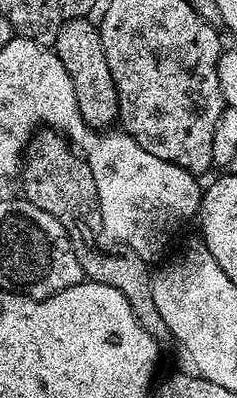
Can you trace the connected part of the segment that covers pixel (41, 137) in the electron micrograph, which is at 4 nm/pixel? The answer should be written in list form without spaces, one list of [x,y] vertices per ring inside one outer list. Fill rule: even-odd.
[[[42,129],[25,144],[24,158],[20,163],[21,194],[36,209],[44,209],[44,213],[52,213],[60,225],[68,233],[74,250],[78,252],[78,260],[82,266],[82,274],[89,282],[112,285],[112,289],[120,289],[124,297],[132,305],[134,320],[159,341],[171,338],[168,325],[164,325],[164,317],[160,317],[160,309],[156,309],[156,301],[152,301],[152,274],[147,260],[141,259],[132,249],[122,247],[118,251],[90,251],[103,234],[100,201],[96,193],[96,177],[92,177],[92,169],[85,158],[72,146],[65,135],[53,130]]]

